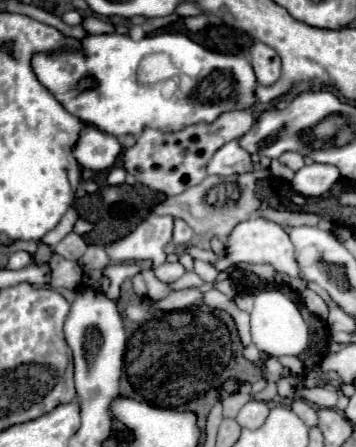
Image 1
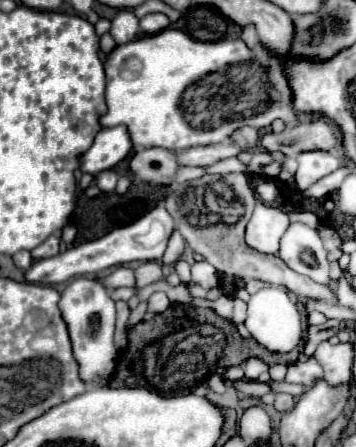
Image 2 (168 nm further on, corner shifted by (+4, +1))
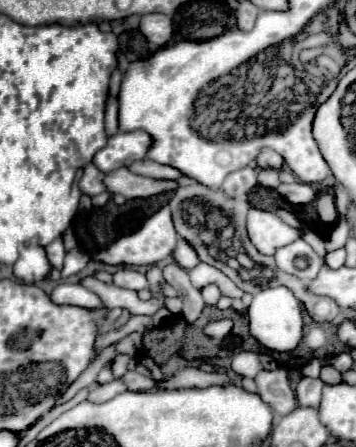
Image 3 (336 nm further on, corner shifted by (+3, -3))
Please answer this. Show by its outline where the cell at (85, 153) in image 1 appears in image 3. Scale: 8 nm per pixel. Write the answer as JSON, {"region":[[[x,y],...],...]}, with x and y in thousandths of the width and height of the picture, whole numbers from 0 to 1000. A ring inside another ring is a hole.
{"region":[[[407,293],[329,298],[301,315],[301,324],[284,338],[267,342],[261,369],[289,387],[306,387],[334,374],[357,374],[374,360],[407,356],[424,324],[430,324],[430,311]]]}

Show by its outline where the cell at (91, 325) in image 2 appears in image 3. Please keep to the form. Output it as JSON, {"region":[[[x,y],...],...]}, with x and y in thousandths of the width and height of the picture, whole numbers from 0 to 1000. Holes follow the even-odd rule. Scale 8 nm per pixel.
{"region":[[[211,633],[160,638],[138,664],[160,682],[222,682],[222,687],[244,687],[244,691],[289,687],[289,673],[261,651],[239,647],[233,638],[211,638]]]}

